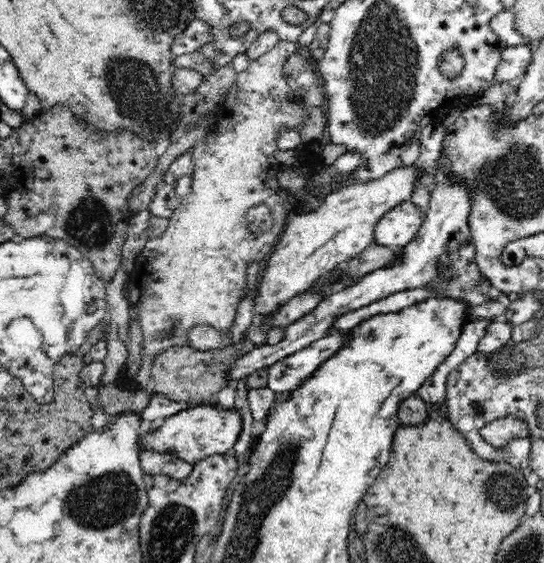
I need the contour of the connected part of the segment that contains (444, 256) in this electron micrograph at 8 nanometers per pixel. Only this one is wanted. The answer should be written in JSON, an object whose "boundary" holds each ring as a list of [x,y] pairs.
{"boundary":[[[455,173],[439,176],[433,183],[430,193],[430,203],[425,210],[424,221],[411,243],[398,249],[399,259],[391,267],[377,269],[359,279],[357,285],[340,289],[329,296],[325,296],[321,303],[309,311],[303,319],[295,321],[284,329],[282,340],[275,345],[263,343],[248,351],[231,363],[227,369],[228,382],[246,379],[257,369],[268,368],[290,356],[292,353],[311,345],[319,338],[327,337],[332,332],[333,321],[345,313],[355,311],[385,299],[393,293],[409,289],[431,288],[439,297],[462,298],[470,308],[467,309],[467,320],[477,322],[491,320],[495,322],[505,317],[507,309],[512,303],[506,293],[493,288],[490,282],[481,274],[476,264],[476,250],[473,246],[470,226],[468,225],[471,200],[469,185],[462,181]]]}

